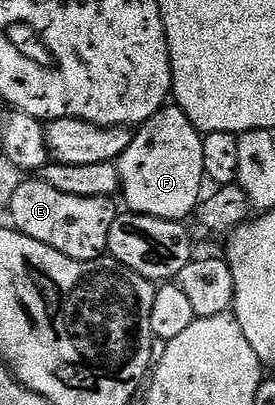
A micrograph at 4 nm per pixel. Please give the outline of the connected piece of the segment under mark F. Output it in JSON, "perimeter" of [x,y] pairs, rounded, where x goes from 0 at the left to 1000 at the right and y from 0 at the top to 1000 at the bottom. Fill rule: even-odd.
{"perimeter":[[[607,257],[553,284],[535,301],[498,314],[476,338],[465,365],[422,393],[429,432],[436,435],[436,489],[458,496],[455,516],[476,528],[520,528],[556,538],[593,538],[615,548],[662,548],[702,531],[738,486],[735,449],[749,440],[742,425],[738,333],[684,296],[684,286],[644,257]]]}

